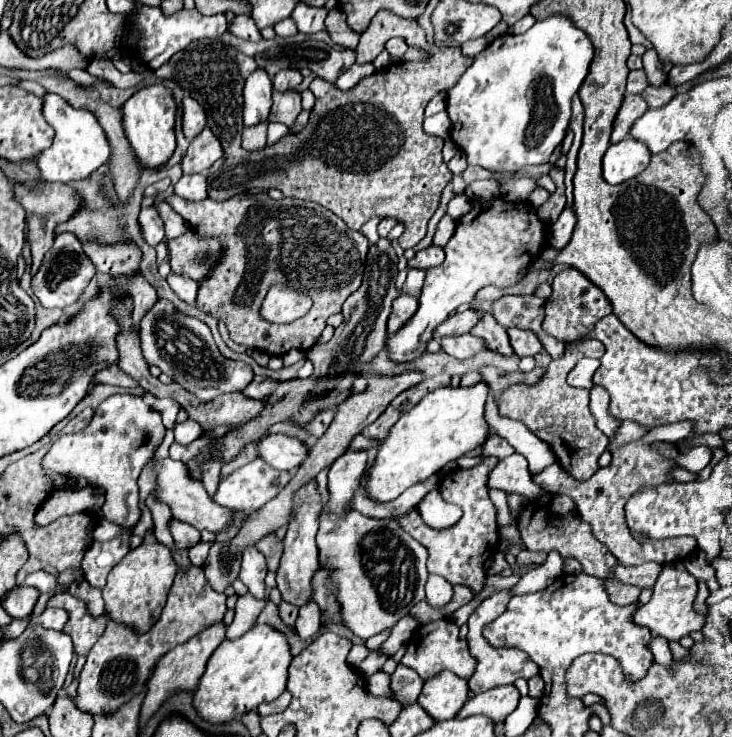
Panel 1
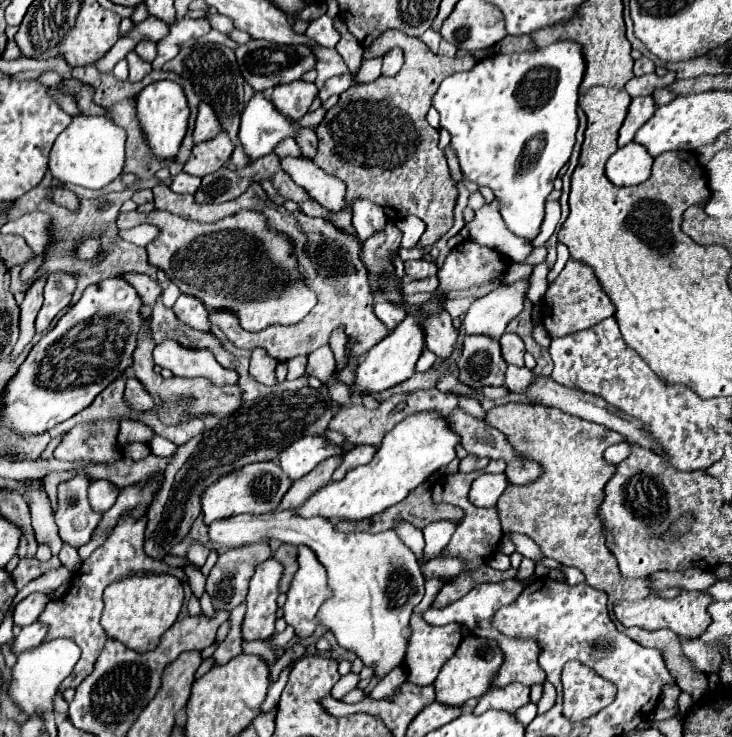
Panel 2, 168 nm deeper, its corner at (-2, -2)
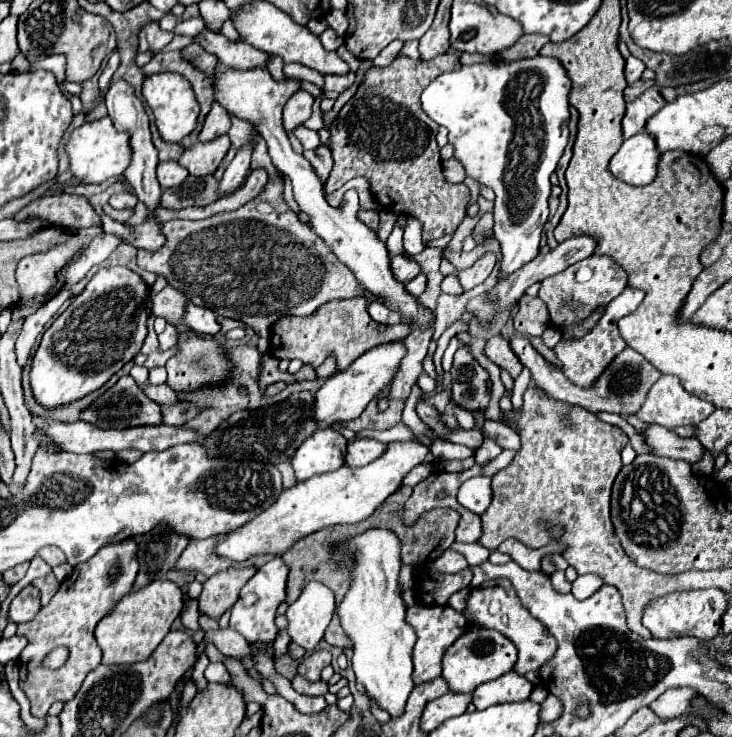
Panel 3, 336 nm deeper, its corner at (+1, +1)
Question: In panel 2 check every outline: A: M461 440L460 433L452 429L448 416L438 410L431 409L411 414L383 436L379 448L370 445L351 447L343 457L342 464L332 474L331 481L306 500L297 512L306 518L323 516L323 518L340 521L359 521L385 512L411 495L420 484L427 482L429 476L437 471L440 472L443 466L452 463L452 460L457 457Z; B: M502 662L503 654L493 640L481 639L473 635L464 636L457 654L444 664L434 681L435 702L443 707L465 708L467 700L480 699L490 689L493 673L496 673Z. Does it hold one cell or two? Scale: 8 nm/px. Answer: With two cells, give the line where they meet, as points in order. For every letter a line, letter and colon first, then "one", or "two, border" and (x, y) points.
A: two, border (377, 449), (369, 461), (350, 469), (340, 479), (331, 481)
B: one

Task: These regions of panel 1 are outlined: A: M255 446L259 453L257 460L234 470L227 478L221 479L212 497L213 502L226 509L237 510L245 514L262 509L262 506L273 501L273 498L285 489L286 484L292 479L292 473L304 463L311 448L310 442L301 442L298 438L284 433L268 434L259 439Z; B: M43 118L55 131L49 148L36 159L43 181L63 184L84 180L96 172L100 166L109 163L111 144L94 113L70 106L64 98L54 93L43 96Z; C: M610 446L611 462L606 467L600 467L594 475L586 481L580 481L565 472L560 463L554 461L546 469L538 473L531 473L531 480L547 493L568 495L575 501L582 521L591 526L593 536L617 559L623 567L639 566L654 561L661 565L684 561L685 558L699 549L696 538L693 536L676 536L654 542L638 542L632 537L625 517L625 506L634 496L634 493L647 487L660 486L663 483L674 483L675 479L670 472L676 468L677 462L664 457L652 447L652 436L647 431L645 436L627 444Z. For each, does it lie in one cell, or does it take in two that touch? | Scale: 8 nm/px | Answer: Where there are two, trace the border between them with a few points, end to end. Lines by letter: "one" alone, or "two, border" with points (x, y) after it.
A: two, border (258, 457), (280, 470), (287, 470), (291, 474)
B: one
C: one

